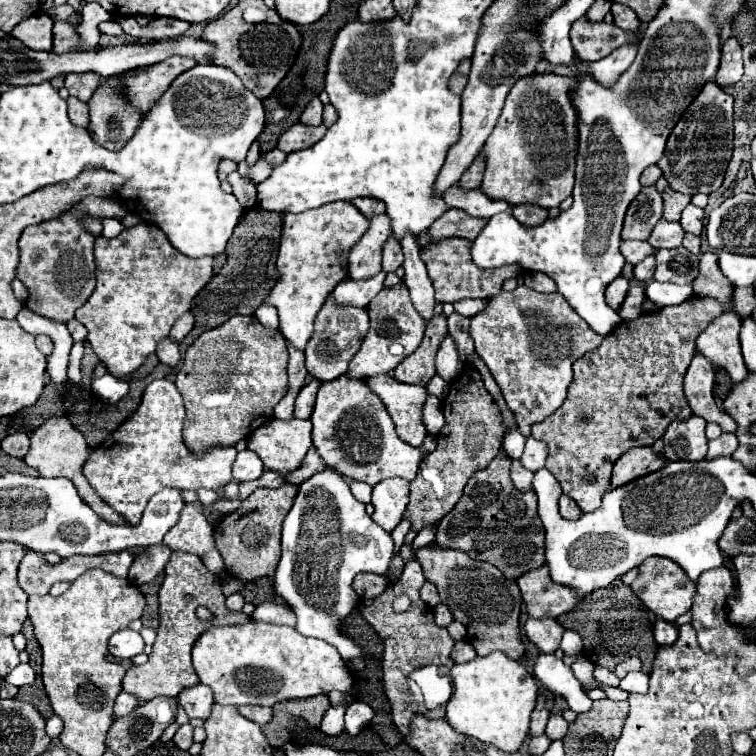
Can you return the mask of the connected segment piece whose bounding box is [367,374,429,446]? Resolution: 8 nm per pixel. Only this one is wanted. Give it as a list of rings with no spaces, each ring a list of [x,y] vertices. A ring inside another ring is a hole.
[[[389,374],[369,378],[367,384],[385,402],[395,422],[397,436],[411,446],[421,446],[427,436],[427,428],[423,424],[423,412],[421,412],[429,396],[427,390],[423,386],[401,384]]]

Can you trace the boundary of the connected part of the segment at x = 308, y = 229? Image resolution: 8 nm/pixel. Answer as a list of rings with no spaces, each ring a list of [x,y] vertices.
[[[333,202],[327,206],[305,210],[301,214],[283,214],[283,232],[281,232],[281,244],[277,256],[277,270],[281,278],[265,296],[265,304],[277,308],[279,322],[281,322],[279,330],[287,338],[287,342],[293,344],[295,348],[305,350],[305,344],[313,334],[315,316],[319,314],[323,302],[333,292],[333,288],[347,276],[347,254],[367,230],[369,230],[369,220],[363,214],[359,214],[359,210],[351,202]]]

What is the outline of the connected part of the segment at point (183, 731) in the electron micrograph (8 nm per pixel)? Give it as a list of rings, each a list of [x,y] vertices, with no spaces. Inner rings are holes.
[[[183,724],[177,730],[173,742],[175,742],[175,746],[179,746],[179,750],[187,750],[193,744],[193,738],[191,736],[193,736],[193,726],[191,724]]]

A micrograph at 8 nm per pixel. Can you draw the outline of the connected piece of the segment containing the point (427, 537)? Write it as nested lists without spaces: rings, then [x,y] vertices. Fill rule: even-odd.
[[[425,526],[425,528],[417,534],[417,538],[413,540],[413,548],[417,550],[417,548],[429,546],[429,544],[433,544],[433,542],[435,542],[435,526]]]

